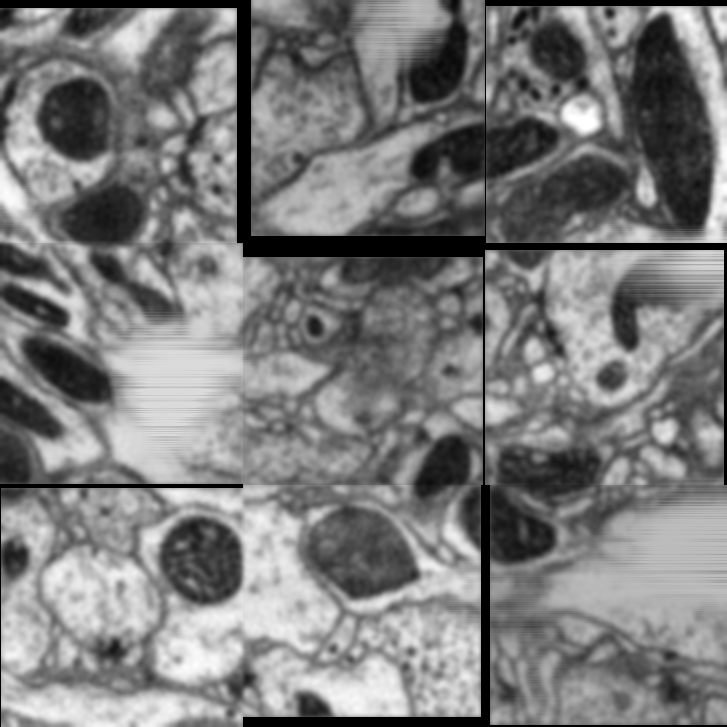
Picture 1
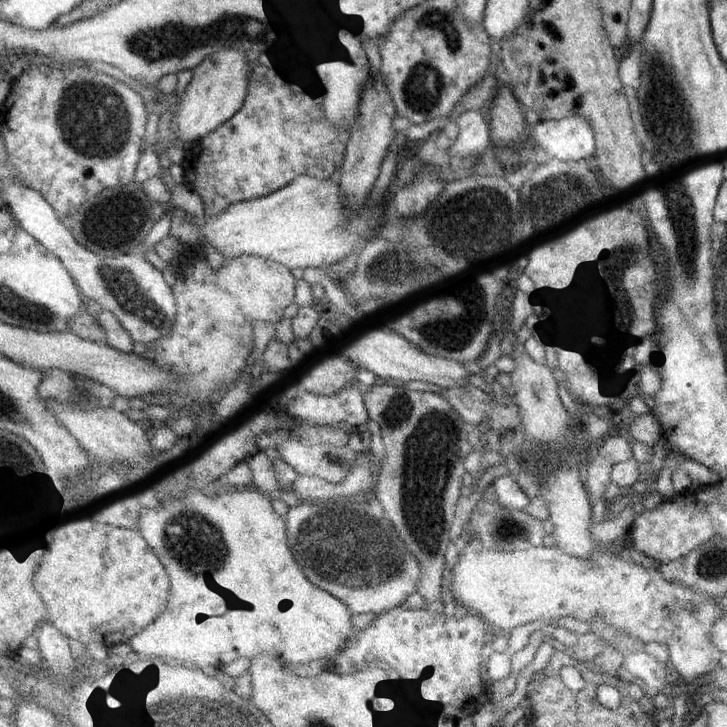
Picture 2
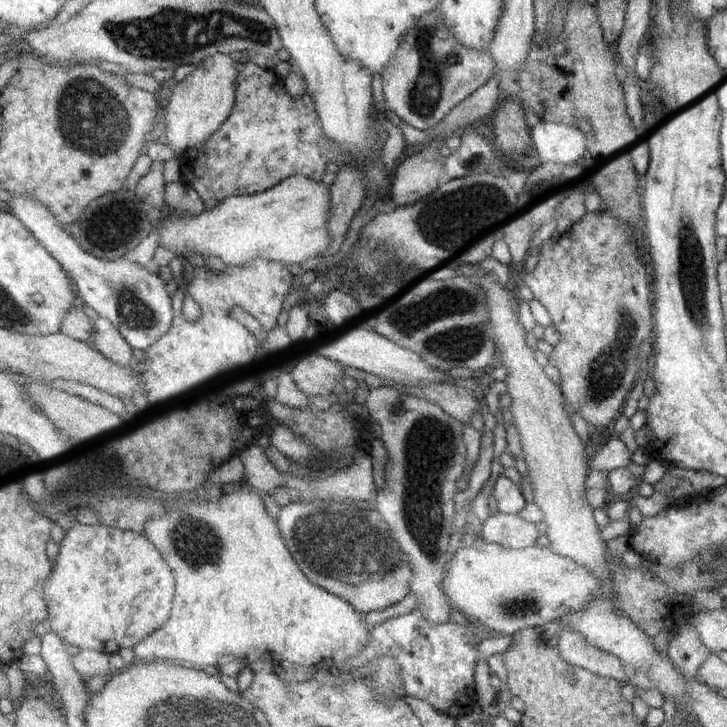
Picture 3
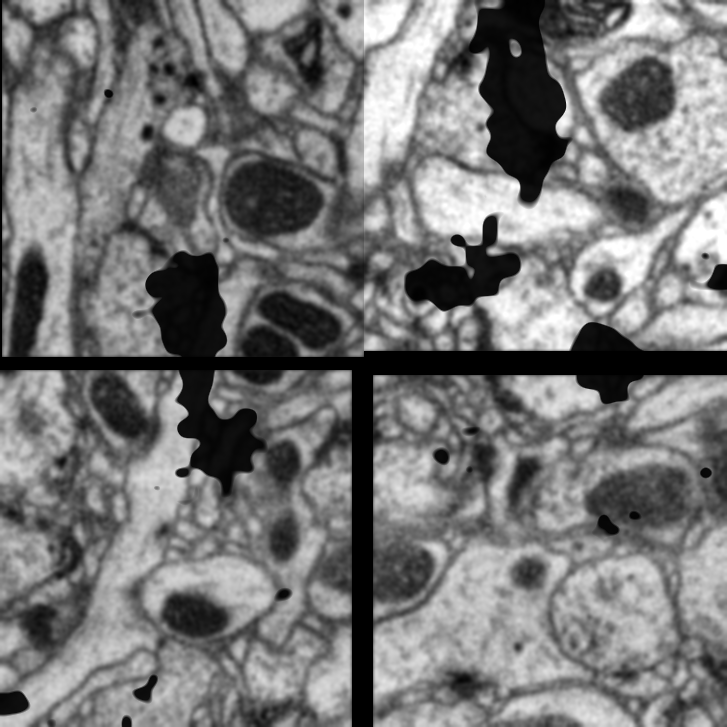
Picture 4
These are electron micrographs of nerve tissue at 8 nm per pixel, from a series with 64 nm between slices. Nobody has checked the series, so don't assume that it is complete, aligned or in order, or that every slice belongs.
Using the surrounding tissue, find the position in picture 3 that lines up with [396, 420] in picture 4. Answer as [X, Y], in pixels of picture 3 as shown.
[326, 386]

